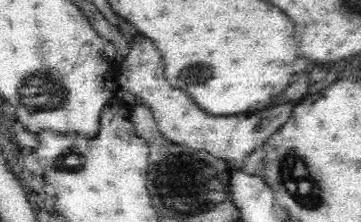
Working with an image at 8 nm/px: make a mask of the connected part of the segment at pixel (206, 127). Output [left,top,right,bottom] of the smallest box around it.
[117,35,295,169]

